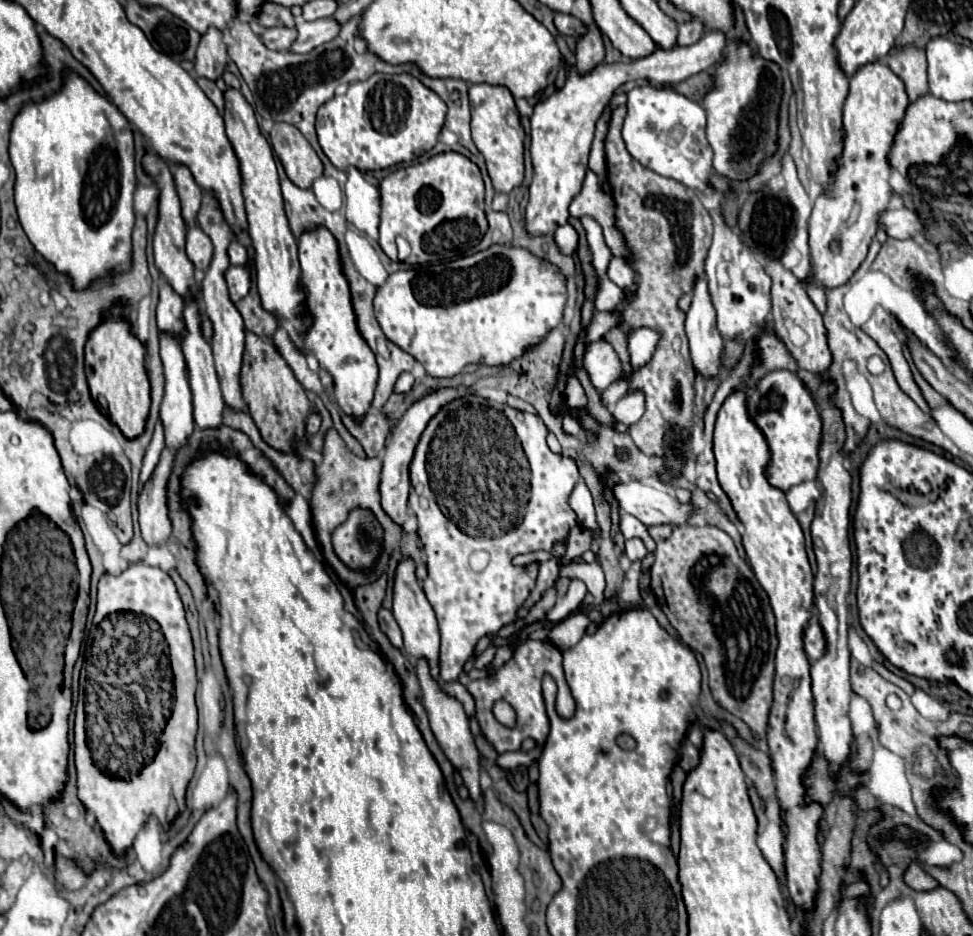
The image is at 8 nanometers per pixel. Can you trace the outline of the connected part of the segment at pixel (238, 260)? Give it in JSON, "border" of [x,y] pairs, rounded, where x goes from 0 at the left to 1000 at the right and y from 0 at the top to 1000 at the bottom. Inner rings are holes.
{"border":[[[239,257],[235,262],[235,277],[237,277],[237,283],[252,283],[256,277],[254,266],[246,257]]]}

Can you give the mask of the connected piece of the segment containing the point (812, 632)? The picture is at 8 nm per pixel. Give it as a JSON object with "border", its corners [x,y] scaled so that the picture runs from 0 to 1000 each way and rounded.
{"border":[[[838,663],[827,674],[827,696],[834,706],[840,706],[850,698],[850,685],[846,685],[846,670]]]}

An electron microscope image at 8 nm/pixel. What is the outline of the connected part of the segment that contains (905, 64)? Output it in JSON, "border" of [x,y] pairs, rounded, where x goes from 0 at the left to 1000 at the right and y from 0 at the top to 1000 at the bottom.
{"border":[[[934,48],[926,54],[916,54],[912,63],[914,63],[916,76],[930,89],[934,110],[949,104],[949,99],[955,101],[953,63],[951,63],[951,57],[947,52]]]}

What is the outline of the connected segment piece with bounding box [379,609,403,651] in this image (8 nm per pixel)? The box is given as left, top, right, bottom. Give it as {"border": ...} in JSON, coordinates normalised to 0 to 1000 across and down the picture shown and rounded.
{"border":[[[392,651],[392,653],[390,653],[390,668],[392,668],[394,676],[398,678],[398,683],[400,683],[410,696],[414,696],[412,672],[410,672],[410,668],[408,668],[408,663],[406,663],[406,659],[404,659],[402,653],[398,653],[398,651]]]}

